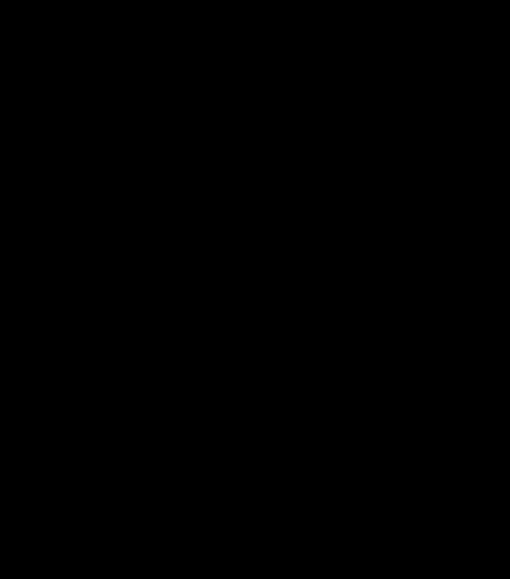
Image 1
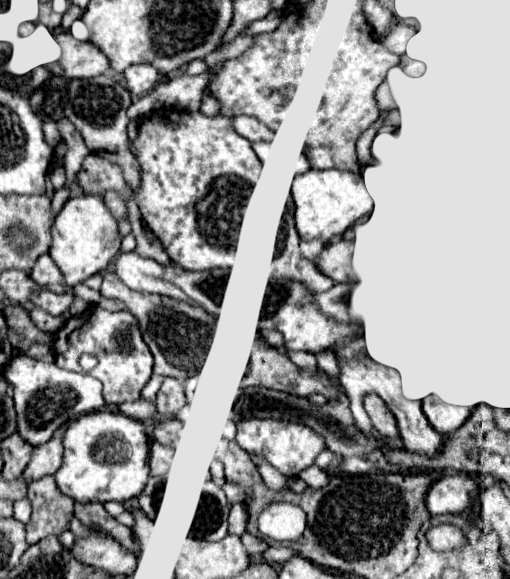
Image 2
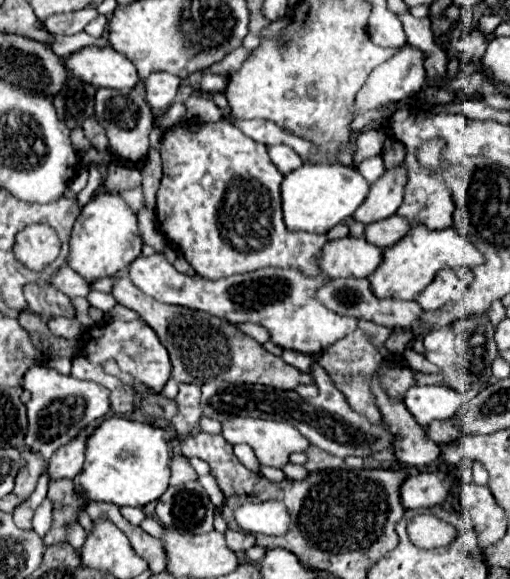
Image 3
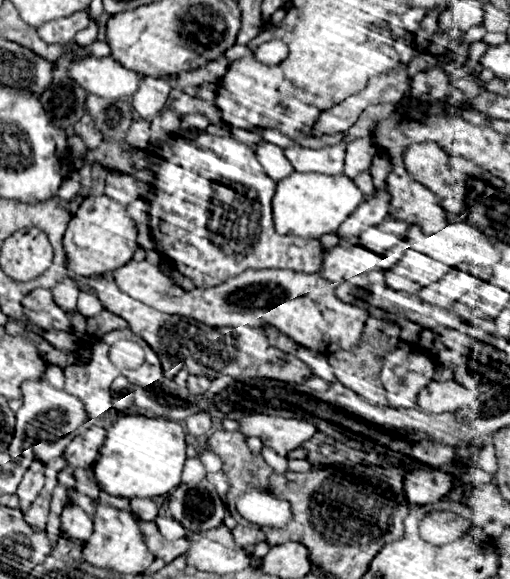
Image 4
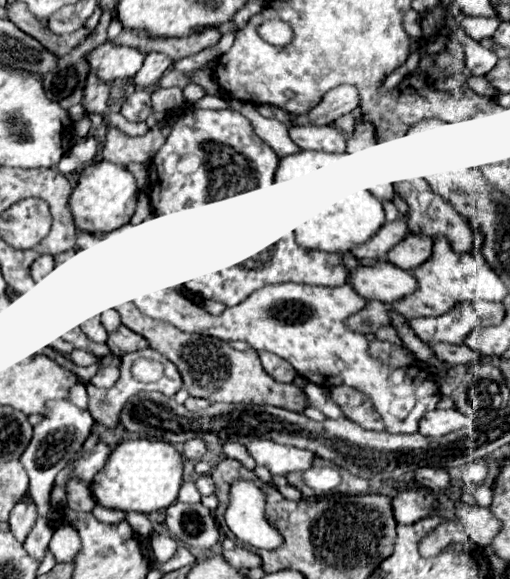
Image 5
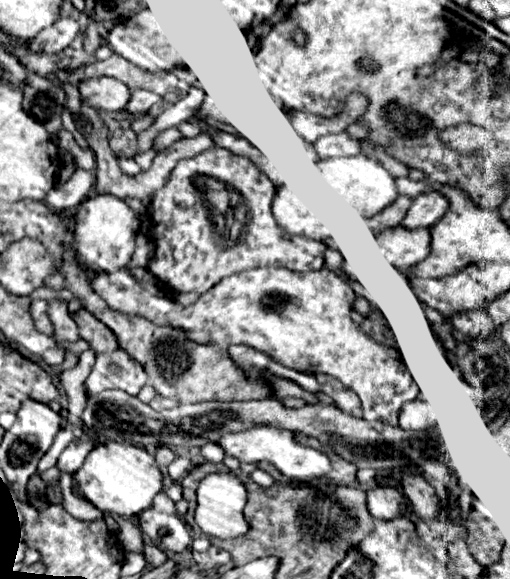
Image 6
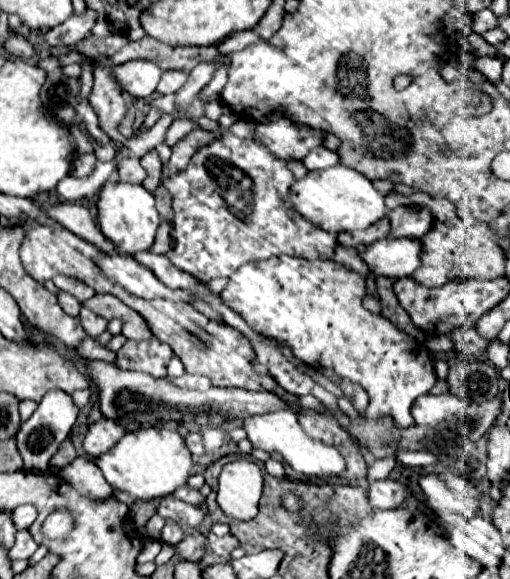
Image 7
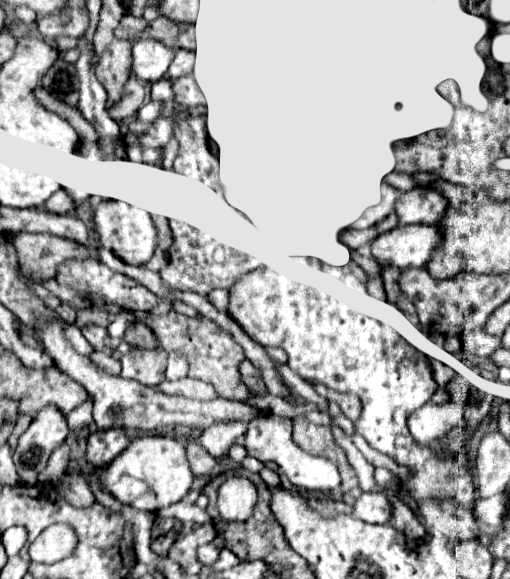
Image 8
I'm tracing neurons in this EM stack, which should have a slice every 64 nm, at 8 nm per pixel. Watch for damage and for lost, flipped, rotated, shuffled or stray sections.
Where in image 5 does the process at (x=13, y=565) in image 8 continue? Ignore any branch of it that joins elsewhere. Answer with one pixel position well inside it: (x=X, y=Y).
(x=37, y=542)

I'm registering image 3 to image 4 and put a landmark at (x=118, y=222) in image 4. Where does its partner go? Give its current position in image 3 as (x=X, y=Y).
(x=128, y=216)

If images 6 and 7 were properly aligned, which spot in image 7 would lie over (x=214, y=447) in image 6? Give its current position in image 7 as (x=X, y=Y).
(x=236, y=432)

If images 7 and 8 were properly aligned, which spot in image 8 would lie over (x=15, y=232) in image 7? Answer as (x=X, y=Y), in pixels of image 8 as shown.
(x=11, y=242)

